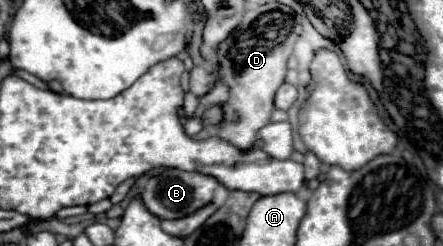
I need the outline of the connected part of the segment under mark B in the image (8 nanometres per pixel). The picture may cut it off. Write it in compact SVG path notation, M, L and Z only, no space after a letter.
M166 170L160 176L148 180L146 190L142 194L144 206L158 218L184 218L200 210L202 206L212 202L212 194L218 188L218 180L200 172L184 172L184 170Z

